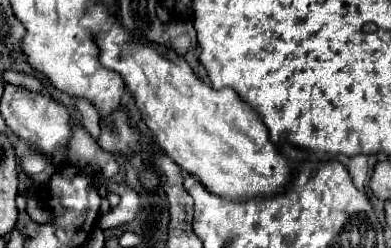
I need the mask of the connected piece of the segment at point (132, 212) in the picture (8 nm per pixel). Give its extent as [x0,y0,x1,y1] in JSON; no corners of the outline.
[99,183,141,229]

